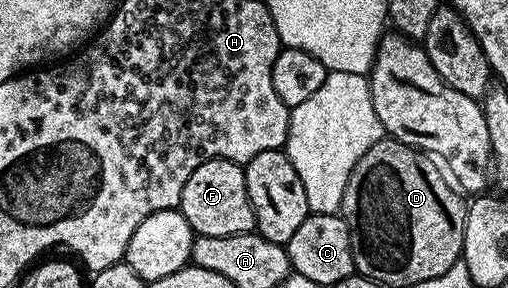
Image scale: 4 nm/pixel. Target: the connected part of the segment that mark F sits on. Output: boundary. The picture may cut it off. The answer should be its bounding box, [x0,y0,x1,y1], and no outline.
[178,158,256,236]

